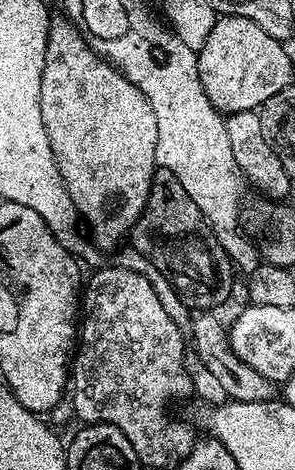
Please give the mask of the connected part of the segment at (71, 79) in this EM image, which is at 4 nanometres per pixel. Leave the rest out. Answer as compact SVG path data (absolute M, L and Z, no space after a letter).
M60 18L52 21L47 31L47 48L41 51L41 121L63 179L63 188L73 197L73 205L79 211L91 242L100 251L110 253L130 236L133 225L143 215L151 178L157 170L157 117L153 117L153 105L149 105L145 93L98 55L70 18Z

